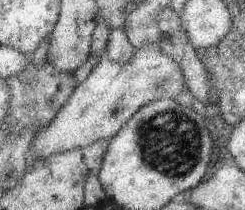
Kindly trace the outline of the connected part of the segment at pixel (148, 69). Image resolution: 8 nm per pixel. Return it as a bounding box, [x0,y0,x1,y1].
[31,46,187,162]

